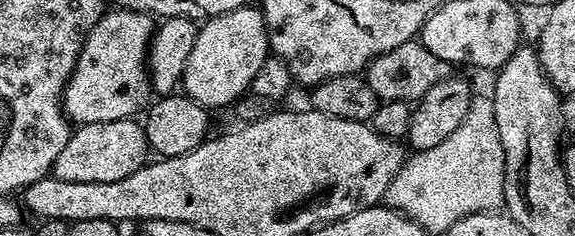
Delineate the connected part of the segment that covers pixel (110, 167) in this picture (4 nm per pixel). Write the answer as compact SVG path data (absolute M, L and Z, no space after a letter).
M120 117L108 123L84 123L70 136L55 161L53 175L65 183L121 181L148 162L147 133L131 119Z

